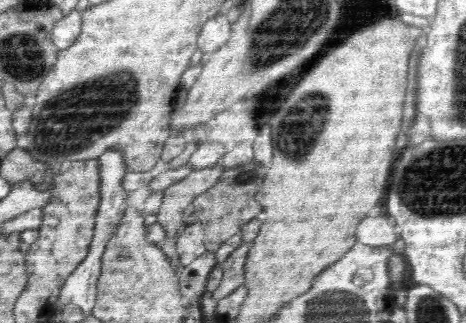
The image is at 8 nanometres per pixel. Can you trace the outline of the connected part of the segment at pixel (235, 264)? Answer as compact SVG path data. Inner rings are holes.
M242 243L224 263L219 264L223 271L223 278L220 285L214 291L211 291L213 300L222 299L238 289L240 285L244 285L244 265L250 247L252 247L252 243Z

